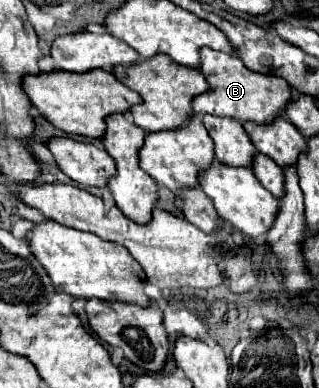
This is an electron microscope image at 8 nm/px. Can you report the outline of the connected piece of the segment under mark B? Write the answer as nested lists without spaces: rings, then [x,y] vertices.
[[[201,49],[201,71],[211,85],[211,93],[201,93],[191,101],[195,115],[219,115],[219,117],[233,117],[237,121],[255,121],[255,123],[269,123],[277,113],[283,113],[285,105],[291,99],[291,87],[281,77],[271,77],[271,73],[251,73],[243,65],[241,59],[229,53],[219,53],[213,49]]]

